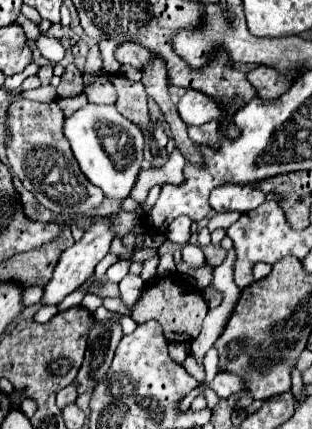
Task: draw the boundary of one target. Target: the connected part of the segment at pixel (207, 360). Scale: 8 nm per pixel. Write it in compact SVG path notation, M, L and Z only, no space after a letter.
M215 348L207 350L207 354L203 358L203 366L205 366L205 372L207 372L207 380L203 382L203 386L207 386L217 374L217 350Z

